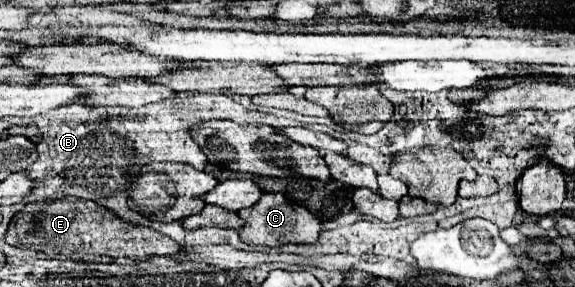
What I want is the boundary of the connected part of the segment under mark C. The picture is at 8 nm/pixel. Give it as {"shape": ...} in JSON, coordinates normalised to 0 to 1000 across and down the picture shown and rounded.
{"shape":[[[461,669],[450,704],[430,732],[416,739],[426,767],[426,787],[416,801],[416,829],[430,850],[447,857],[489,857],[489,850],[548,850],[558,815],[558,767],[544,760],[544,746],[527,711],[503,704],[496,676],[485,669]]]}

